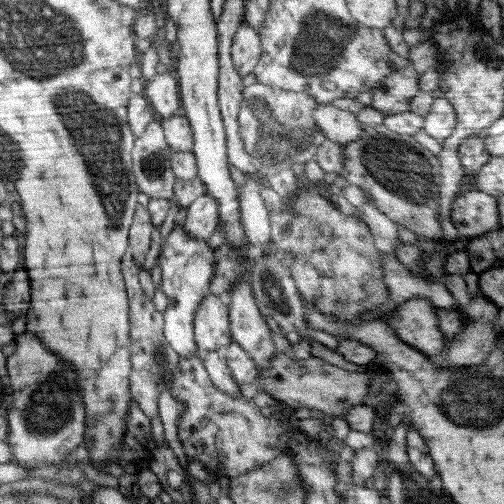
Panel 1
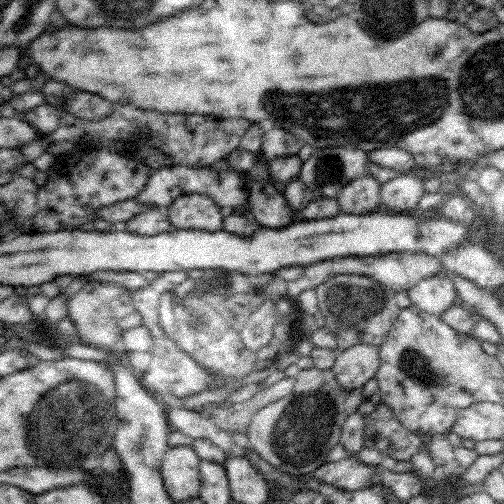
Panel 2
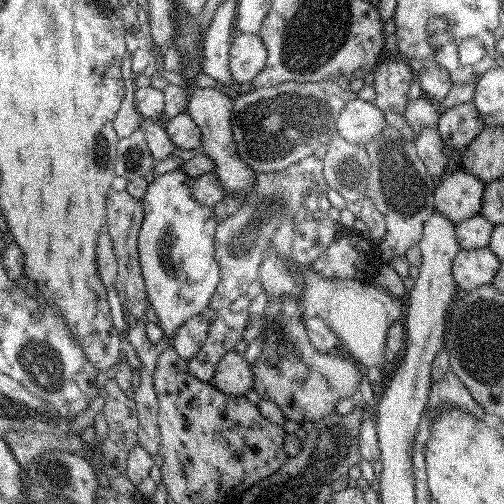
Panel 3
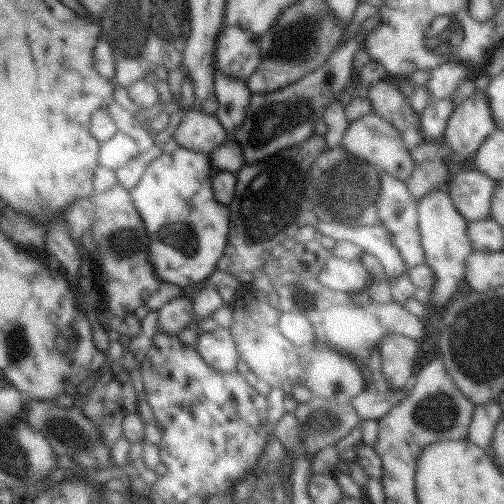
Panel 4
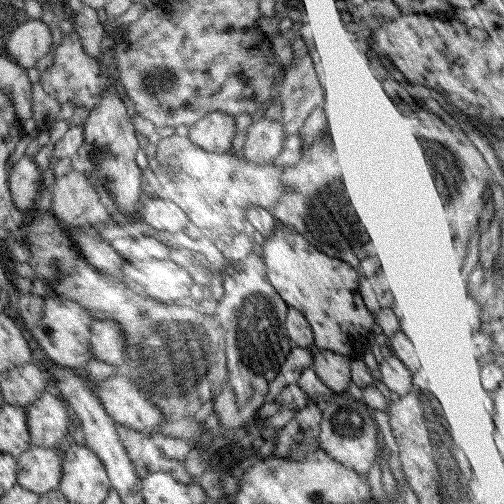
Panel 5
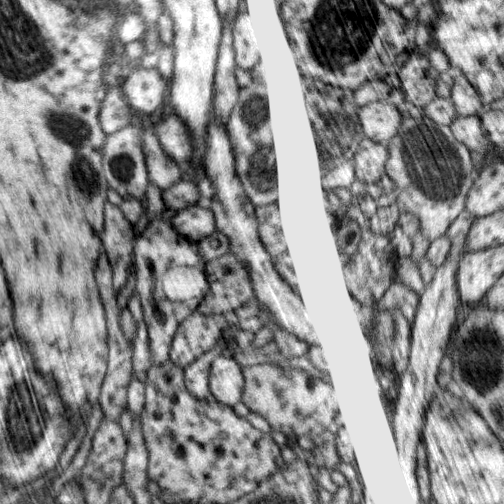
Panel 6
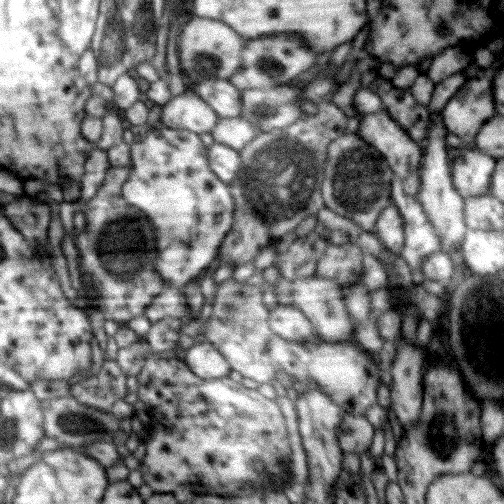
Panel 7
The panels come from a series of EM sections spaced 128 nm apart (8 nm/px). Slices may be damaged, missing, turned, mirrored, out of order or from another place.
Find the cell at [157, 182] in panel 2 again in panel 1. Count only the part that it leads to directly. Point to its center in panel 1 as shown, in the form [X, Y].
[186, 265]

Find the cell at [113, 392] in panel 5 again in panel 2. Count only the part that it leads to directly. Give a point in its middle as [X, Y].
[354, 368]

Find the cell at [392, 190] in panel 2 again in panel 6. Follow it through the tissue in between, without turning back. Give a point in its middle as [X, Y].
[145, 91]

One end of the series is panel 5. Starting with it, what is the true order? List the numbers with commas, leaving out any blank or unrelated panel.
5, 7, 4, 3, 6, 1, 2

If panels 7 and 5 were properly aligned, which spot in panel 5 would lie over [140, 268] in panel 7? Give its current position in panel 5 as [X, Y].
[312, 209]

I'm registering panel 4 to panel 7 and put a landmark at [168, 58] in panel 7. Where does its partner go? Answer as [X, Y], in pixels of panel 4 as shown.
[194, 68]

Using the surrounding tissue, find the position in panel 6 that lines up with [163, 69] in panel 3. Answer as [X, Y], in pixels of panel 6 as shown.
[157, 41]

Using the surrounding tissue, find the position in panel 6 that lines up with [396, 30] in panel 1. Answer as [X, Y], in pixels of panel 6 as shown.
[418, 6]

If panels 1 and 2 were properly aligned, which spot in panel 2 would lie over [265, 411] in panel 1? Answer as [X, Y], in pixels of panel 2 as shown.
[94, 232]

